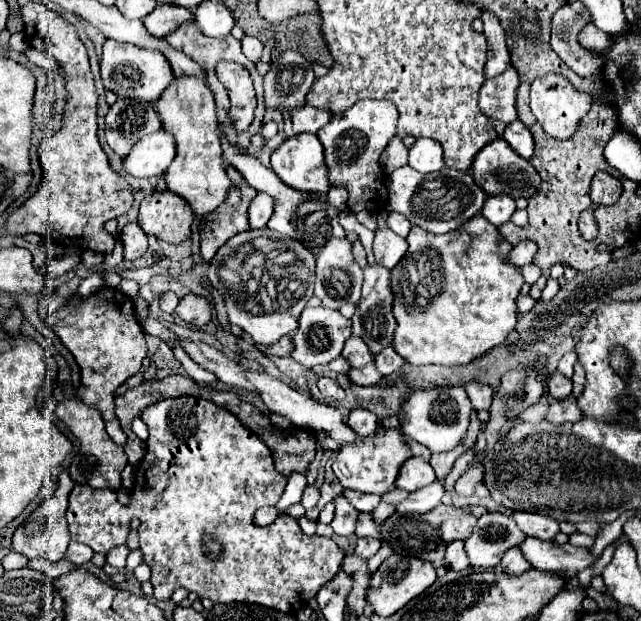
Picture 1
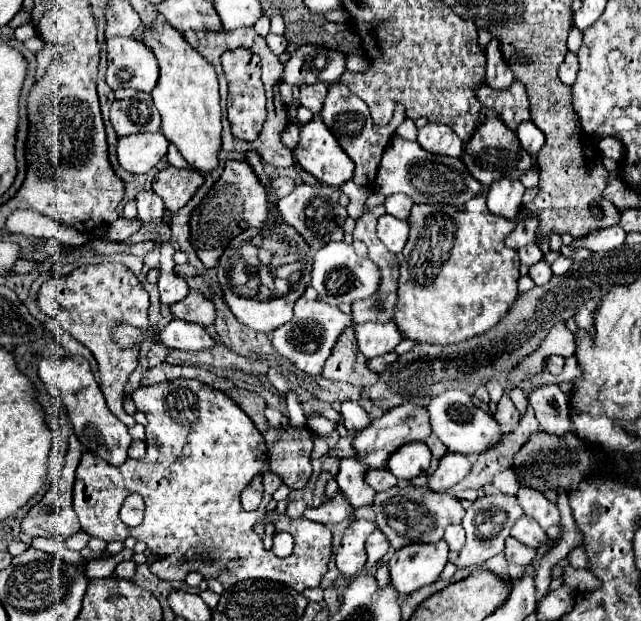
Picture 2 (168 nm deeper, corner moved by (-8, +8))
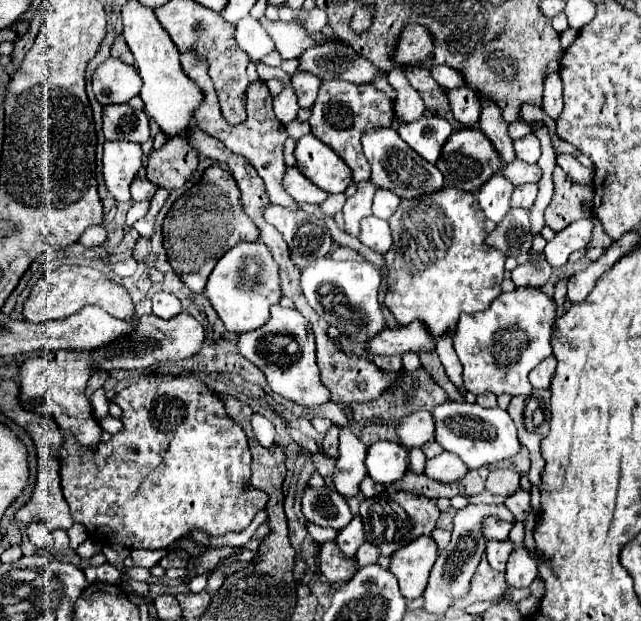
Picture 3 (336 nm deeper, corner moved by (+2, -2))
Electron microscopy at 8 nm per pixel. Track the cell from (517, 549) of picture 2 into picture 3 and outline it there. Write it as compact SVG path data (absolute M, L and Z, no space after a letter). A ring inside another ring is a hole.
M490 540L490 542L486 544L488 564L490 564L494 570L504 572L512 548L514 548L514 544L512 544L510 540Z

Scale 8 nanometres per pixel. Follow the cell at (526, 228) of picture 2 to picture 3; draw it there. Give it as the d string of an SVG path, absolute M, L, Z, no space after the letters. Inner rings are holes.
M512 208L508 216L490 232L490 236L486 236L486 244L514 258L530 252L530 242L530 218L524 208Z

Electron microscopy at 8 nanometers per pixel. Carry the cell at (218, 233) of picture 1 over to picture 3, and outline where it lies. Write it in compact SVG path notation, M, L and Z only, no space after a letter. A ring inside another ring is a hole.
M212 164L204 170L200 180L172 204L162 222L162 238L168 262L192 292L204 292L206 280L216 262L232 246L238 242L256 242L258 236L260 230L242 208L236 180L218 164Z

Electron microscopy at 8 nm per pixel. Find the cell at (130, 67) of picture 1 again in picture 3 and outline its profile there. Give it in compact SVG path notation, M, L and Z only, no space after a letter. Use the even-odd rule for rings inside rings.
M108 58L92 74L94 94L100 104L122 104L140 94L142 78L118 58Z

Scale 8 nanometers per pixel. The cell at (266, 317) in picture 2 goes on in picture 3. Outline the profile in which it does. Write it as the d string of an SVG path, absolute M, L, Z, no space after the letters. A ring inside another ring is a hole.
M240 242L228 250L212 270L208 286L204 292L224 322L224 326L236 334L260 328L270 318L270 306L278 304L282 298L278 264L274 262L270 250L262 242Z

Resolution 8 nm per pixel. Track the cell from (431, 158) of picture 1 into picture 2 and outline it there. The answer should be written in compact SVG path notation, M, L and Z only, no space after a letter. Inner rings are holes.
M426 124L424 128L418 128L418 142L430 154L442 156L460 156L464 148L464 142L460 142L460 138L442 124Z

